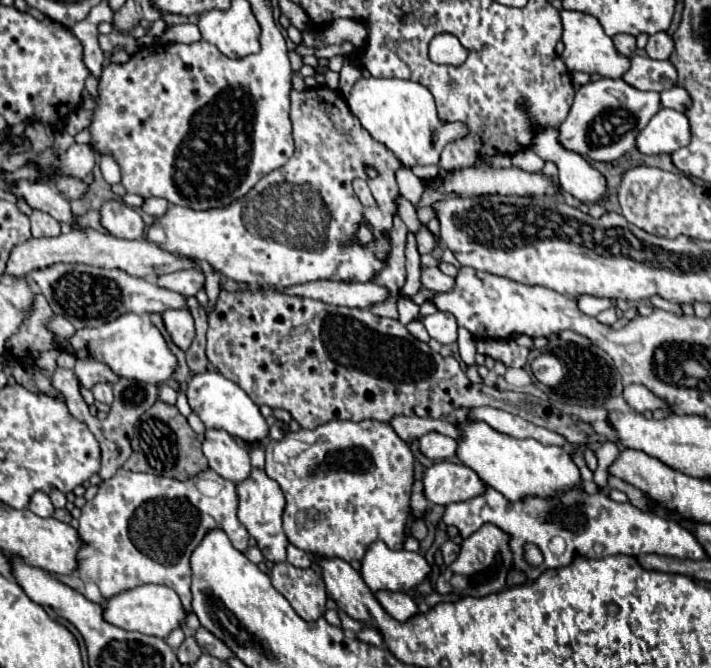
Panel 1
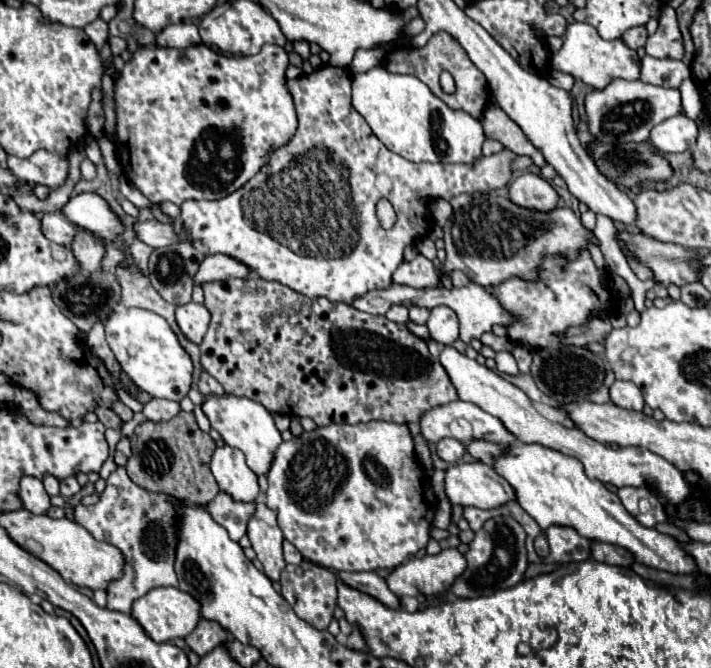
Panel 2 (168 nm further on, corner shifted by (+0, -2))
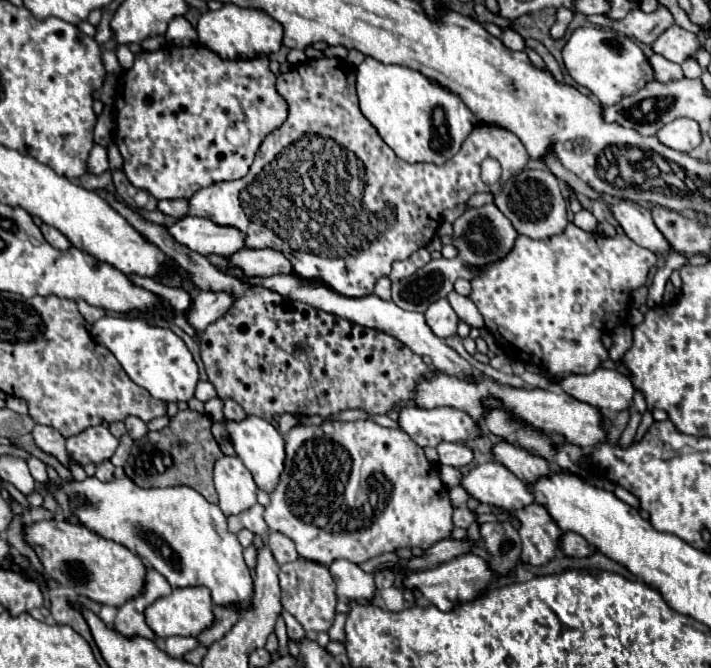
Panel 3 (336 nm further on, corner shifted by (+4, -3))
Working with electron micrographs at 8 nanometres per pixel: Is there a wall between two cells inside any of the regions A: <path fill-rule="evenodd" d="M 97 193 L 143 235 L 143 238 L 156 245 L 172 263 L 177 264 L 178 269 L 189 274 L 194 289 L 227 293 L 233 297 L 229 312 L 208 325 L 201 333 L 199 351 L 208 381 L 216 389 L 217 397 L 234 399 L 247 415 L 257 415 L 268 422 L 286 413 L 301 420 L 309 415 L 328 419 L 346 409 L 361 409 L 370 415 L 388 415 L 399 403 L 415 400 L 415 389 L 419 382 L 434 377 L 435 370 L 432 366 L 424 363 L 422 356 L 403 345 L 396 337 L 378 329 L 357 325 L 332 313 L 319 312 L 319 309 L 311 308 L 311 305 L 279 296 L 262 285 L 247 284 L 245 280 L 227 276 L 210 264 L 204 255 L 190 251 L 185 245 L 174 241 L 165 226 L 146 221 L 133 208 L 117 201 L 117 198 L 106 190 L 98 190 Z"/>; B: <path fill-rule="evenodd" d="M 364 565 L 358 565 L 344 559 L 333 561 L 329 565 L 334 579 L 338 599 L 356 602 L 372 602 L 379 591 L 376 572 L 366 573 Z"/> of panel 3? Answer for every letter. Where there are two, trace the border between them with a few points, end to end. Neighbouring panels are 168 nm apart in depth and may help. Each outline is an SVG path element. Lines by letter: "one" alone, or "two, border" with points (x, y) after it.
A: one
B: one

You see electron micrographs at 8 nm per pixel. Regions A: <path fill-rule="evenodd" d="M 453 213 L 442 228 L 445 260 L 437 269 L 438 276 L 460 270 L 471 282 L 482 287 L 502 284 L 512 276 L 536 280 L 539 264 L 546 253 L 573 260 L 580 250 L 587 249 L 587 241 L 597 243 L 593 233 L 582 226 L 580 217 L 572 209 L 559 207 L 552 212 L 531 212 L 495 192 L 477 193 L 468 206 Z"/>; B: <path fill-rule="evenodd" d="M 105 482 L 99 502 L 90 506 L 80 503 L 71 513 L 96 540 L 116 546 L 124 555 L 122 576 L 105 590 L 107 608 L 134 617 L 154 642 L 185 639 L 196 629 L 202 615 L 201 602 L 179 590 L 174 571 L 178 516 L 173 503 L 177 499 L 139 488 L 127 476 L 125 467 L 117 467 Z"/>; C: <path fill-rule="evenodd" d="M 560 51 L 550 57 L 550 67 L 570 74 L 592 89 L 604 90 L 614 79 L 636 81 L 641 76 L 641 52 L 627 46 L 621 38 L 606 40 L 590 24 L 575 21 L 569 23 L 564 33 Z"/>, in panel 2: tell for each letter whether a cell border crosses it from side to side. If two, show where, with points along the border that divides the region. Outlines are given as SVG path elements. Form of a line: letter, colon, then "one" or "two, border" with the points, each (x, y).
A: one
B: two, border (178, 588), (173, 586), (153, 587), (133, 603), (131, 614)
C: one

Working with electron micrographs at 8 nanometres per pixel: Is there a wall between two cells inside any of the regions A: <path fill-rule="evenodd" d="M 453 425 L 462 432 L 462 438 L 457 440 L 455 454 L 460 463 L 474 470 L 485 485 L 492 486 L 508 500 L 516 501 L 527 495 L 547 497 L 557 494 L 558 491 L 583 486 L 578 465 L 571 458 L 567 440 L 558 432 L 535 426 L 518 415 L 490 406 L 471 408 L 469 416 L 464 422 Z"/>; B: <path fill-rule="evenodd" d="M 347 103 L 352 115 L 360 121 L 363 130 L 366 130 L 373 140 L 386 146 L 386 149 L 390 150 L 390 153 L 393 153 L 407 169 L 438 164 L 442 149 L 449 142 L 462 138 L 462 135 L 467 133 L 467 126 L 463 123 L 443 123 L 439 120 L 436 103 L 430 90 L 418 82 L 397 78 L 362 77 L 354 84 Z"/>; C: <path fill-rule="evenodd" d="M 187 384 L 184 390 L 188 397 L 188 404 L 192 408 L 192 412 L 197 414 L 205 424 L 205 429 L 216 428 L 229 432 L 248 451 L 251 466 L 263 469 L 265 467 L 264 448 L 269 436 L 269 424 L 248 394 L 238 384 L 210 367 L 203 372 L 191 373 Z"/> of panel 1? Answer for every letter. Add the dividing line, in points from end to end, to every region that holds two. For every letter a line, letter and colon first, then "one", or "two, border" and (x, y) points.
A: two, border (468, 417), (485, 421), (497, 431), (514, 437), (533, 437), (542, 443), (567, 446)
B: one
C: two, border (236, 438), (239, 437), (246, 441), (252, 439), (265, 441)

